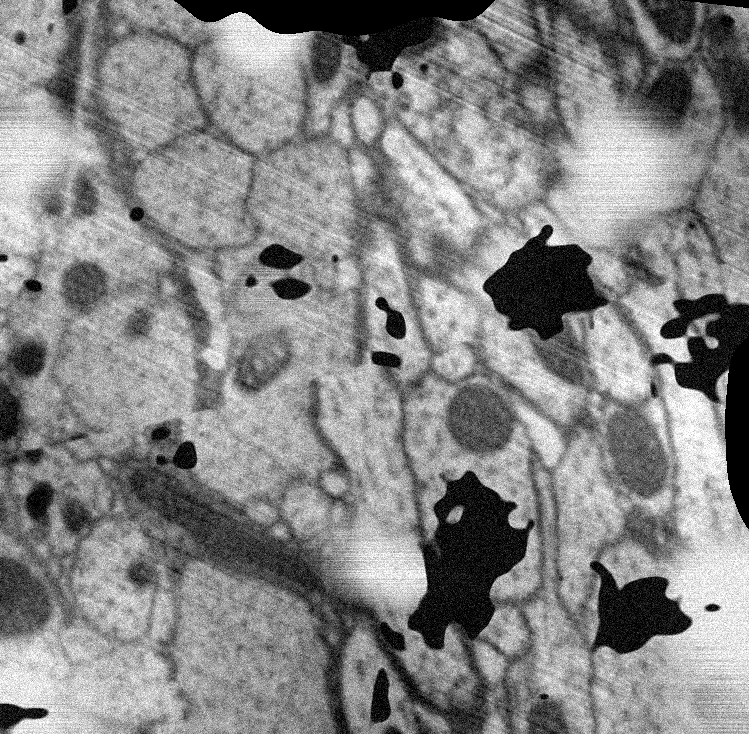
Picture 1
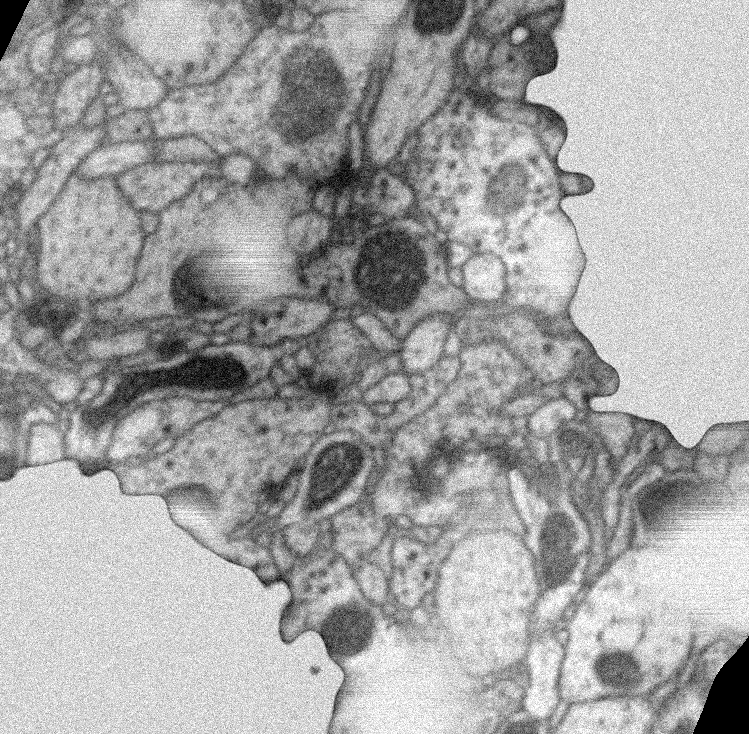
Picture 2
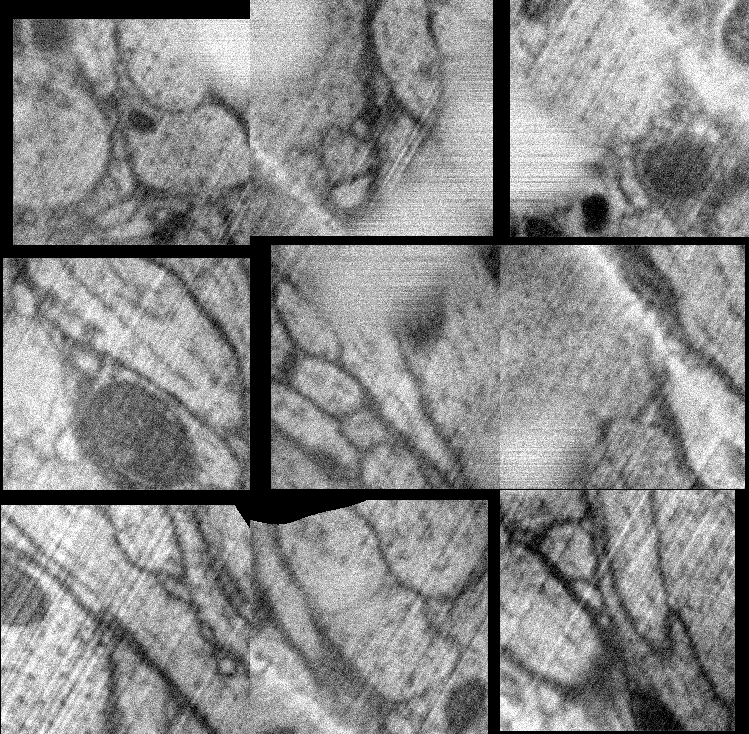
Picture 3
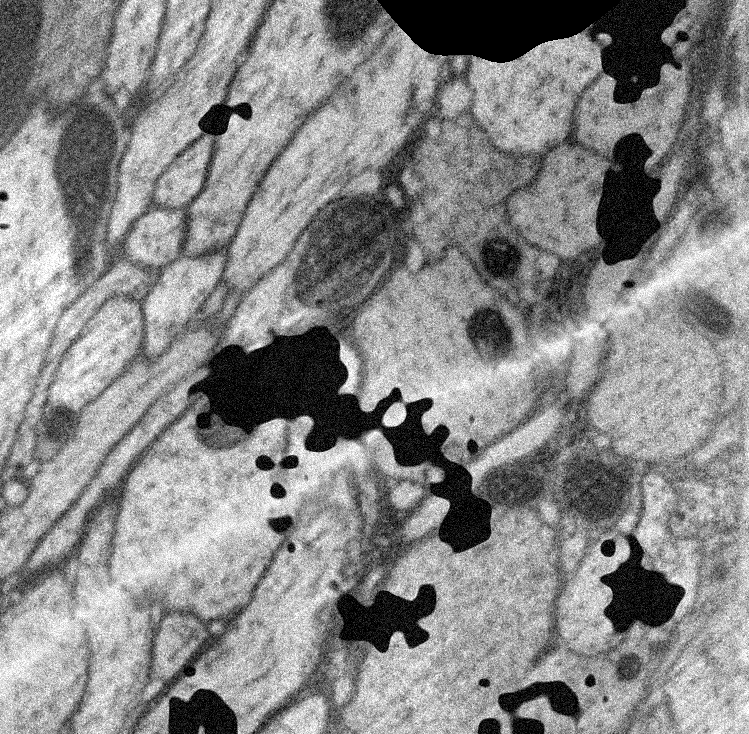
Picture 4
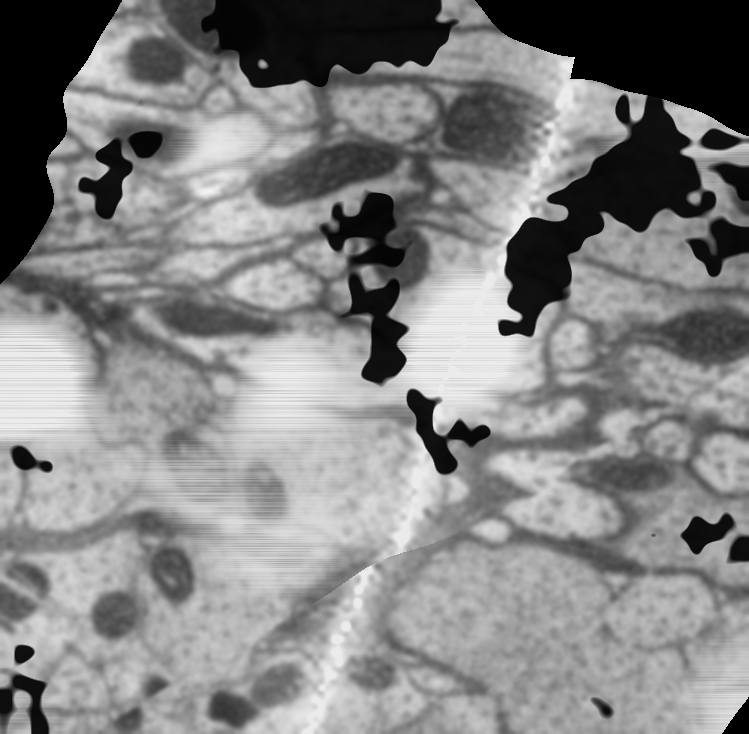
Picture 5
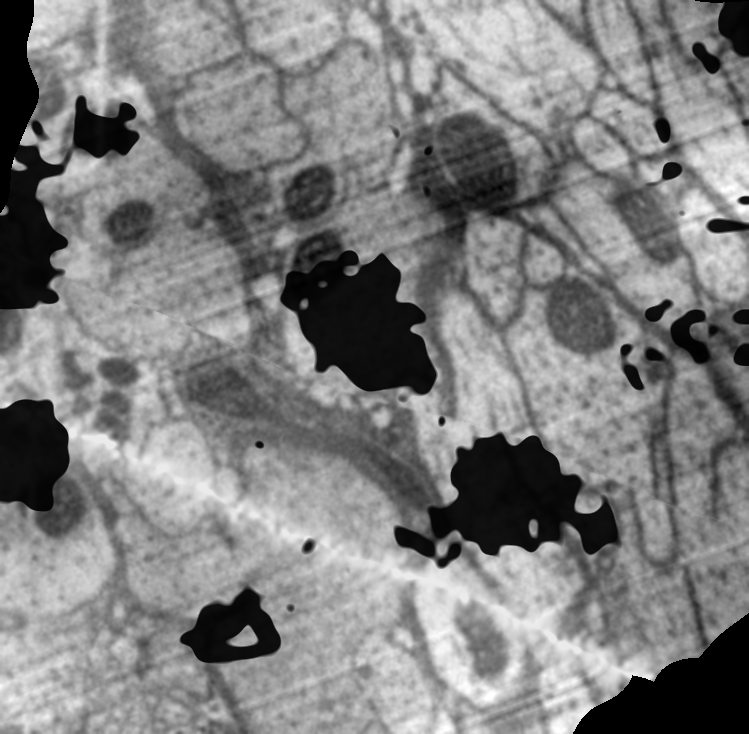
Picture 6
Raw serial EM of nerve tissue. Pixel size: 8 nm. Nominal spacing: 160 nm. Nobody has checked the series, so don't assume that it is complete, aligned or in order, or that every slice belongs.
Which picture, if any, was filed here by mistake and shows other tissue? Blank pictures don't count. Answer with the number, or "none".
2

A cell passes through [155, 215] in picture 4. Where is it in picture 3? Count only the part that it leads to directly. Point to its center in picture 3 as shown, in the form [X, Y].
[335, 394]

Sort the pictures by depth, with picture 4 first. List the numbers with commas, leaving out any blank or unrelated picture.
4, 3, 6, 1, 5

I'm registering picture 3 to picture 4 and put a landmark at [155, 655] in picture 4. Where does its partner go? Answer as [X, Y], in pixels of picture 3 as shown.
[602, 582]

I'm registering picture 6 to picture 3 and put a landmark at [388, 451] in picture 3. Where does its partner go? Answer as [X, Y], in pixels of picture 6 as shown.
[708, 213]

